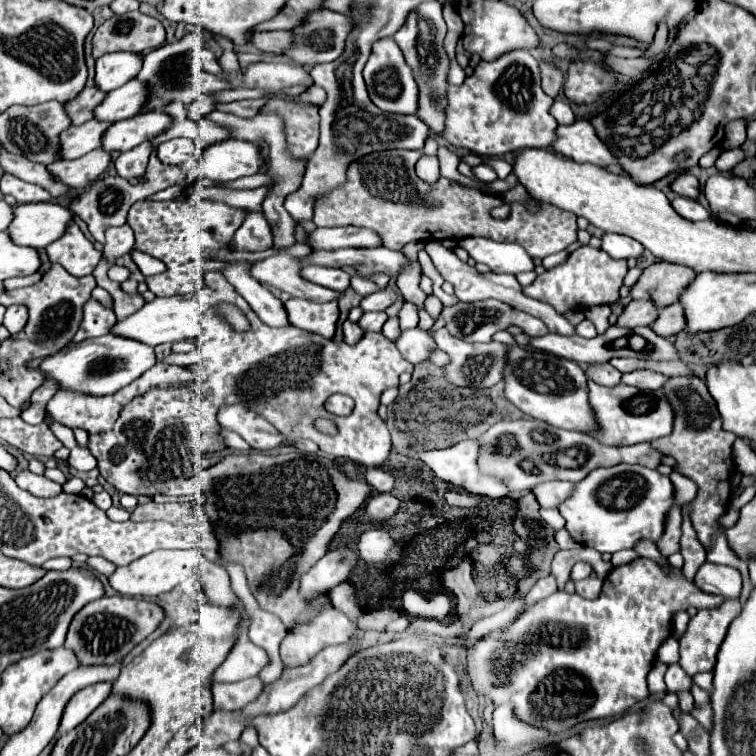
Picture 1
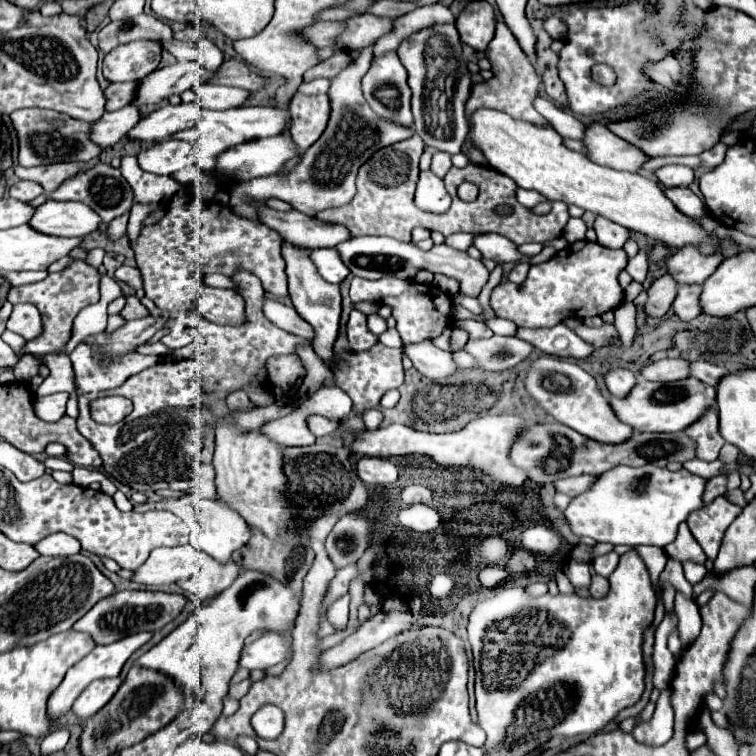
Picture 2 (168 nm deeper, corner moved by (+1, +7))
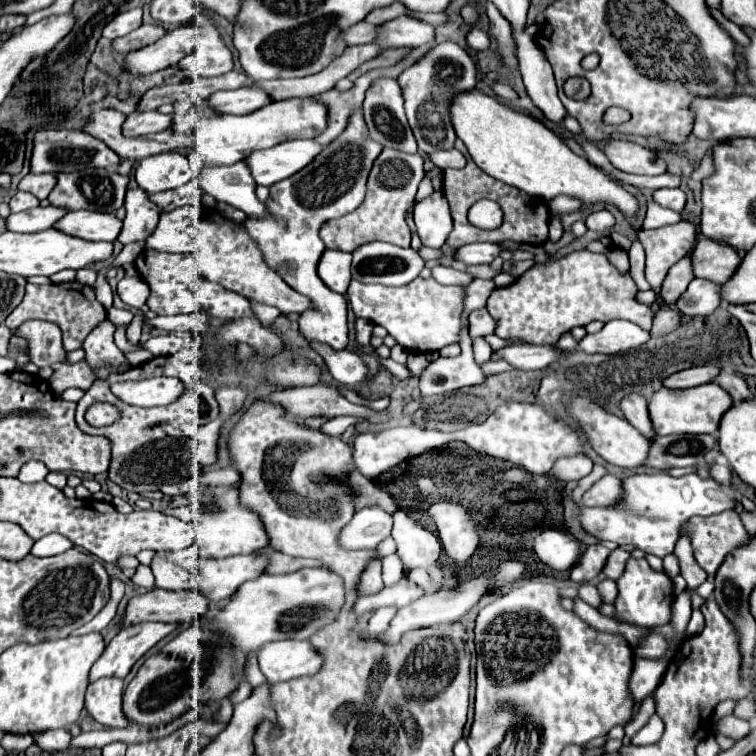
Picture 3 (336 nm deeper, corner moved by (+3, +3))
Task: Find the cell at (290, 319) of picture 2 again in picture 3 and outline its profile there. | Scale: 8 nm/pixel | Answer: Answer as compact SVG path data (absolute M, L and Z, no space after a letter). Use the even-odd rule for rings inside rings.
M309 341L309 347L325 359L335 381L339 381L343 385L355 385L355 383L363 383L367 379L367 367L357 353L345 351L345 349L335 351L329 345L319 343L319 341Z

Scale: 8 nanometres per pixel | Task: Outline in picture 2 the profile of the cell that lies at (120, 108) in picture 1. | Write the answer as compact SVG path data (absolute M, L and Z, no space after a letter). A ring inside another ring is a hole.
M177 63L173 67L157 69L139 81L133 105L139 107L143 103L159 103L173 93L181 93L209 79L213 79L213 73L205 71L195 63Z

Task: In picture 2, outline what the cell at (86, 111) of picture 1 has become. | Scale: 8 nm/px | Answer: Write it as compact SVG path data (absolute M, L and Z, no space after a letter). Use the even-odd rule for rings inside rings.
M133 81L133 83L111 83L105 89L107 111L123 109L123 107L131 105L135 99L135 93L137 93L137 81Z

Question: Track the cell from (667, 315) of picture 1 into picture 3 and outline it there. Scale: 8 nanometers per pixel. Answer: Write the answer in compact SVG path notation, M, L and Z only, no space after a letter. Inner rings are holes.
M693 279L685 295L677 299L675 307L681 315L697 317L697 315L711 315L719 307L719 301L721 301L719 285L709 283L707 279Z

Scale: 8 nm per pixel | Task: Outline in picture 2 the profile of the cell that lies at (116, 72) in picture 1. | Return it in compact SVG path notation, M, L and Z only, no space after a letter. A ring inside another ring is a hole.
M133 41L119 45L103 59L107 81L139 81L159 67L163 45L155 41Z

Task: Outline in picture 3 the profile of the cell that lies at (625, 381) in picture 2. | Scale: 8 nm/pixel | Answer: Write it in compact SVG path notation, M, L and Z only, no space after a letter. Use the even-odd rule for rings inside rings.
M629 393L625 399L621 399L619 409L623 411L625 419L635 429L639 429L643 435L647 435L649 439L655 435L653 433L653 427L649 423L649 413L647 413L647 401L645 401L645 397L641 397L637 393Z

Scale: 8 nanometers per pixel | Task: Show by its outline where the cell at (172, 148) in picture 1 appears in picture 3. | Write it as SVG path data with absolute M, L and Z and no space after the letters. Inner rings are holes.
M159 153L137 163L135 179L147 193L159 193L191 181L189 161L183 153Z

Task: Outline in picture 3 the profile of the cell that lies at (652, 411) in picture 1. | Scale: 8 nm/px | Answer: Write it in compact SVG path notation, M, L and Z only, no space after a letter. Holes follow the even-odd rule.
M705 383L689 389L659 389L649 399L649 417L657 435L685 435L685 433L715 433L721 415L733 405L727 391L715 383Z

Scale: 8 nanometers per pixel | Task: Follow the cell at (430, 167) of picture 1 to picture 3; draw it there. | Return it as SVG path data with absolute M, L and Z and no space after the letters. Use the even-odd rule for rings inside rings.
M433 191L429 197L417 201L413 209L413 219L425 247L443 247L453 223L449 203L441 191Z

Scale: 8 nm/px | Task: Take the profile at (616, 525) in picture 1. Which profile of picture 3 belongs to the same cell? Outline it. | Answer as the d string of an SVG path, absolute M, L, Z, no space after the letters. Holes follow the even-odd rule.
M637 473L621 481L621 499L609 507L581 505L581 527L595 539L615 541L617 545L633 545L645 553L665 557L679 539L681 525L693 515L715 515L735 507L735 491L713 479L701 479L695 473L671 477L667 473Z

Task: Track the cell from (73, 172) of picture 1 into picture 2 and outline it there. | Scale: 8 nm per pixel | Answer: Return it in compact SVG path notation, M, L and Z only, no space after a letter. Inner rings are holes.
M57 163L57 165L47 165L47 167L31 167L31 169L25 169L25 167L17 167L15 169L15 175L19 179L25 179L25 181L35 181L39 183L45 193L51 193L53 189L57 189L65 179L73 177L77 173L77 163Z

